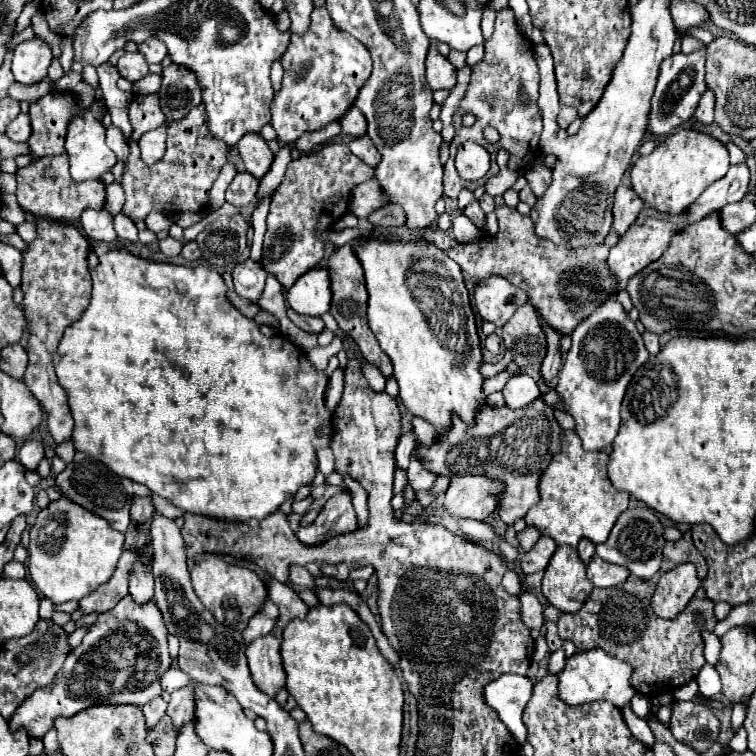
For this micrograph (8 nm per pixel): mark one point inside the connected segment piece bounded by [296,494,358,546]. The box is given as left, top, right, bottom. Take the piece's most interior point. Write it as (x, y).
(337, 517)

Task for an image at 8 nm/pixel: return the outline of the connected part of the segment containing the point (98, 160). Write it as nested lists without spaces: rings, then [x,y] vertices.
[[[88,110],[76,116],[66,134],[72,180],[100,180],[116,164],[116,154],[106,144],[106,128]]]

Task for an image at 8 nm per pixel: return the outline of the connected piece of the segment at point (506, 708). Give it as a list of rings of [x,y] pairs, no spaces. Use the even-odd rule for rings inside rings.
[[[504,674],[484,688],[486,704],[490,704],[498,712],[500,720],[506,724],[506,728],[514,734],[514,738],[520,744],[526,744],[528,736],[528,730],[522,722],[522,712],[528,700],[532,698],[532,688],[534,682],[528,676],[518,674]]]

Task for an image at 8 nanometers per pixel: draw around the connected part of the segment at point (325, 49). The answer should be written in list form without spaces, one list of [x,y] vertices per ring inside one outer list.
[[[314,8],[312,18],[318,18],[318,20],[314,20],[314,24],[310,26],[310,30],[304,36],[294,34],[288,50],[282,56],[284,78],[282,78],[280,90],[274,94],[272,104],[270,104],[272,126],[278,132],[278,140],[284,144],[296,142],[302,134],[316,132],[316,130],[328,126],[330,122],[340,120],[348,112],[348,108],[354,104],[358,90],[364,86],[364,82],[368,80],[368,76],[372,72],[372,60],[370,60],[370,54],[364,48],[364,44],[360,44],[354,36],[338,30],[332,24],[326,8]]]

